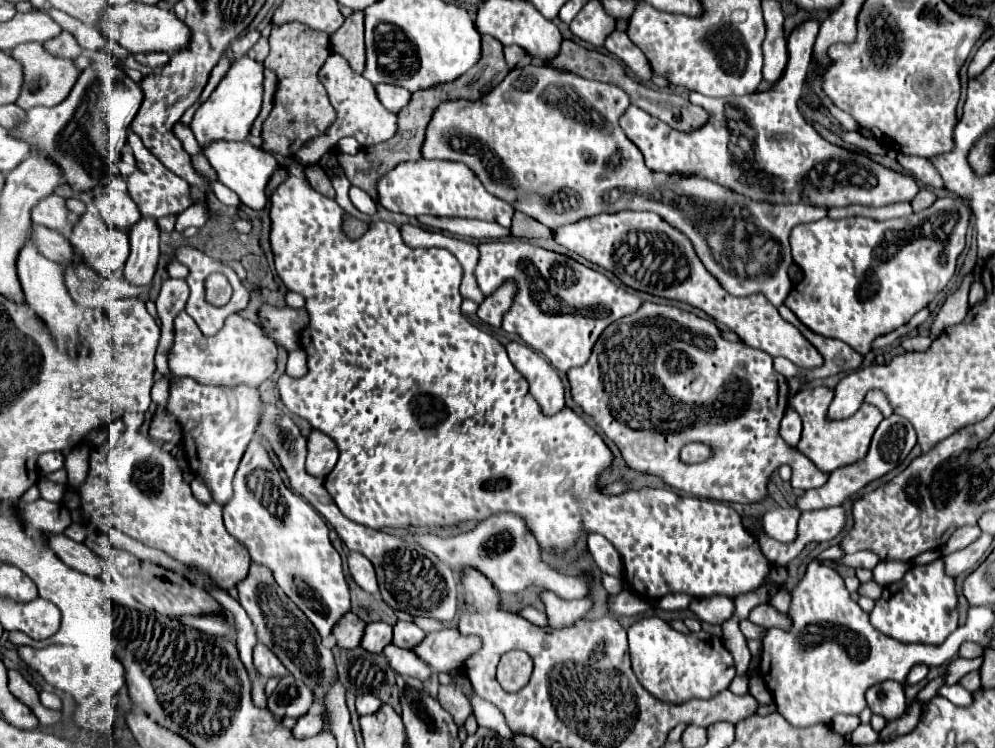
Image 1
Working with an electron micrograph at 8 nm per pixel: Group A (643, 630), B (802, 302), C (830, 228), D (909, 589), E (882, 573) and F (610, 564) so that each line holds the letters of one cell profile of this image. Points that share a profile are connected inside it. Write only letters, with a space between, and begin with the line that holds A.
A
B C
D
E
F

